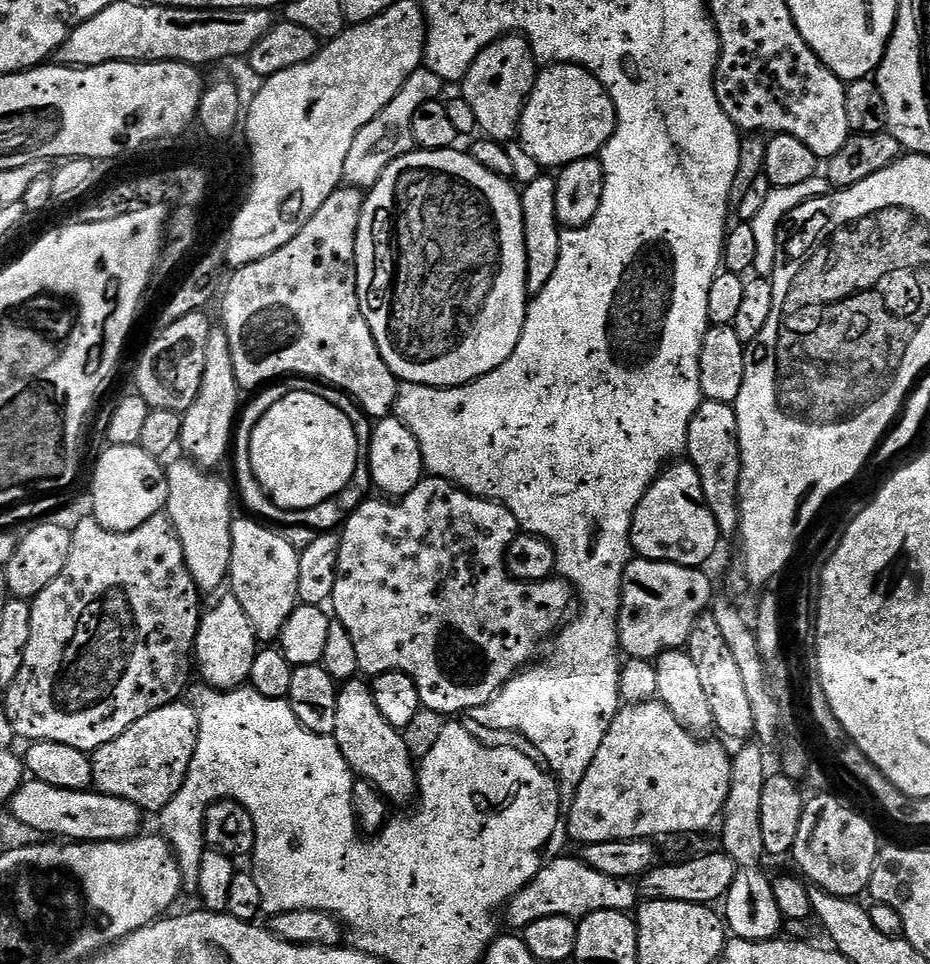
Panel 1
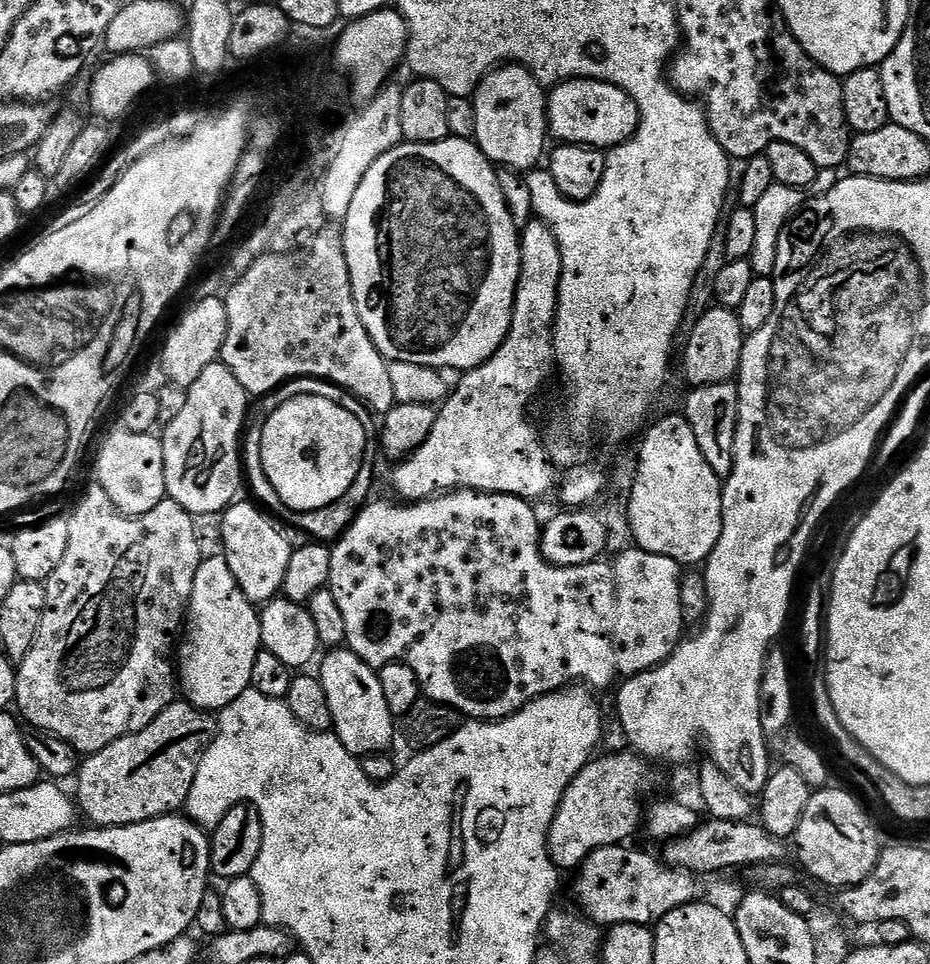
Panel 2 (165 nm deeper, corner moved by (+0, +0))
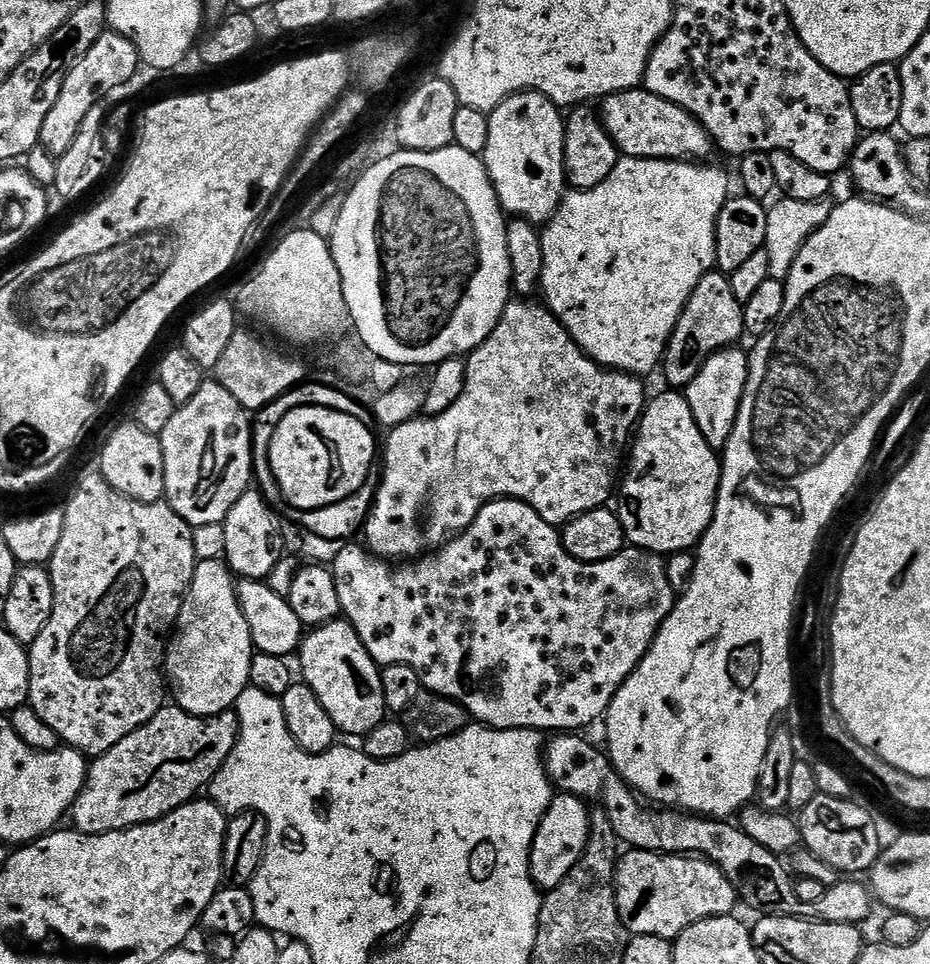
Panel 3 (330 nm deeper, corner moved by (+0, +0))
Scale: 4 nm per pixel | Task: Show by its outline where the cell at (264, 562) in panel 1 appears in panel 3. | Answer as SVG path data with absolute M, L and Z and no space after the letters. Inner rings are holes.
M249 490L234 502L230 514L222 525L224 531L223 559L237 577L245 580L263 581L274 570L274 566L285 555L283 538L280 533L281 517L271 503L259 491Z

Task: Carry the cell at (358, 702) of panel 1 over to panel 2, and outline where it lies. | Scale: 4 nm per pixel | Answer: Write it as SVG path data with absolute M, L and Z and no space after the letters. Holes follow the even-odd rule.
M332 650L327 654L329 656L323 657L324 665L318 669L318 675L330 702L335 736L357 758L387 753L396 736L397 721L390 706L386 706L386 694L382 694L377 669L370 667L351 650Z

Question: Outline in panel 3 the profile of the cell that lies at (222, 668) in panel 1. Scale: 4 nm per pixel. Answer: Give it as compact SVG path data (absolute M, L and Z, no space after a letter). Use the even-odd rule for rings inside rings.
M220 558L201 559L194 570L194 578L190 582L188 592L184 595L180 616L176 619L176 627L167 641L164 654L166 684L170 689L171 699L172 696L176 699L173 700L175 707L195 716L213 716L229 711L242 694L242 690L249 687L250 662L253 655L250 626L246 622L246 614L242 614L238 584L232 569Z

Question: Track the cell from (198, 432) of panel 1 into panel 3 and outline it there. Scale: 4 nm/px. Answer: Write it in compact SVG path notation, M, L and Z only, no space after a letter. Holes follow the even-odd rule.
M204 382L188 402L177 407L174 418L160 432L160 445L164 459L164 494L166 502L193 529L200 530L207 524L223 525L234 502L249 491L254 480L252 471L252 425L249 409L243 408L220 384Z

